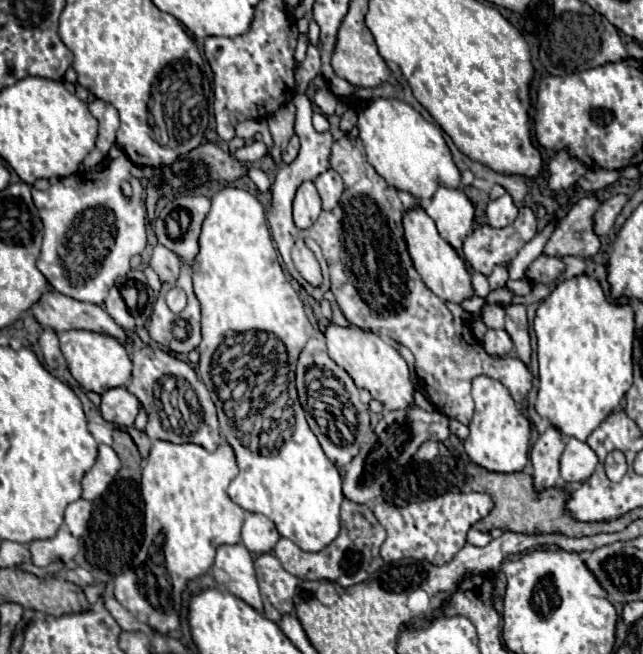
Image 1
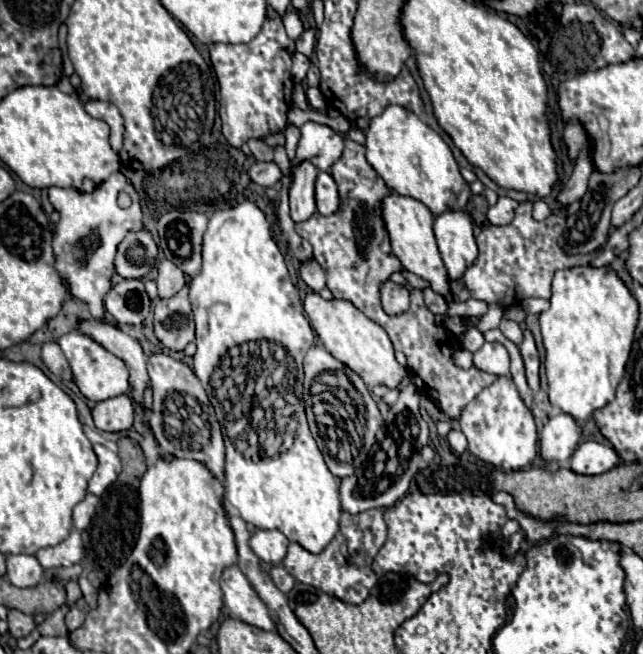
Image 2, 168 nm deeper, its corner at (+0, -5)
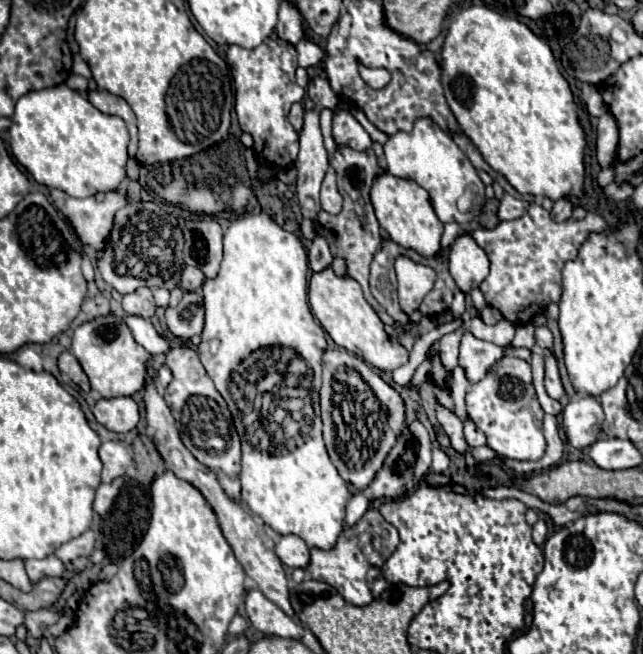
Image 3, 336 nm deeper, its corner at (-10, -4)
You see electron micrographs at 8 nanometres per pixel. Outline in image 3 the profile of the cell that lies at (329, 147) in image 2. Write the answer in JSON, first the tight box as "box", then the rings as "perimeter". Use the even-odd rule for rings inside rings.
{"box":[332,110,372,150],"perimeter":[[[344,110],[332,116],[332,134],[338,146],[350,146],[354,150],[366,150],[372,146],[368,132],[356,122],[356,118]]]}

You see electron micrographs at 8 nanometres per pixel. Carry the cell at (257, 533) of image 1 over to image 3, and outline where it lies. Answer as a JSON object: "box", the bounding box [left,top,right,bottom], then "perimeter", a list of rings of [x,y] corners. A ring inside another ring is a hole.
{"box":[274,534,310,568],"perimeter":[[[294,534],[280,536],[280,540],[274,546],[274,552],[280,558],[280,562],[290,568],[304,568],[310,560],[310,552],[308,552],[306,542]]]}

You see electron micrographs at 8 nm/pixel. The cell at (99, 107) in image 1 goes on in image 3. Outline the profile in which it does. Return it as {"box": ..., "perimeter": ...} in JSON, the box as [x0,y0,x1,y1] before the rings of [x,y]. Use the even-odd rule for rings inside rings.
{"box":[88,90,138,158],"perimeter":[[[92,90],[88,92],[88,100],[104,114],[114,114],[114,116],[120,116],[124,122],[126,122],[126,128],[130,132],[130,144],[128,144],[128,154],[130,158],[134,158],[136,154],[136,144],[138,144],[138,130],[136,130],[136,116],[134,112],[130,110],[130,106],[118,98],[118,96],[112,96],[108,92],[98,92],[98,90]]]}

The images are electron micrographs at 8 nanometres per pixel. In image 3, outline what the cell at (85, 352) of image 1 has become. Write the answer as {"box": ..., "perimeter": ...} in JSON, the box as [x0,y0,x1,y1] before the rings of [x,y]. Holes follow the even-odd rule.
{"box":[70,314,150,398],"perimeter":[[[114,314],[94,318],[94,320],[78,326],[72,336],[70,352],[78,358],[80,366],[84,368],[84,372],[90,380],[92,390],[100,398],[132,396],[144,388],[146,362],[148,362],[150,354],[134,342],[130,330],[126,330],[126,326],[122,326],[122,322],[118,322],[118,318]]]}

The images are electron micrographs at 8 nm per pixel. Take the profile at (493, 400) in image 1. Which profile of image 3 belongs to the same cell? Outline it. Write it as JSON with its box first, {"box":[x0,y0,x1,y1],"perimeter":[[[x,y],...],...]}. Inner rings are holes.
{"box":[466,356,546,462],"perimeter":[[[504,356],[502,362],[494,364],[490,374],[472,384],[466,394],[468,418],[476,424],[478,430],[486,434],[486,444],[498,456],[510,460],[530,460],[536,462],[546,450],[546,440],[542,436],[542,416],[544,410],[538,404],[530,364],[514,356]]]}

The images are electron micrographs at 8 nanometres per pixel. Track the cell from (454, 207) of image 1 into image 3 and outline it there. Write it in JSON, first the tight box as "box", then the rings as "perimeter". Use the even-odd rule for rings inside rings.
{"box":[448,232,490,294],"perimeter":[[[462,232],[450,246],[448,256],[448,270],[456,282],[456,286],[468,294],[472,288],[478,288],[478,284],[488,274],[490,260],[486,252],[476,244],[470,232]]]}

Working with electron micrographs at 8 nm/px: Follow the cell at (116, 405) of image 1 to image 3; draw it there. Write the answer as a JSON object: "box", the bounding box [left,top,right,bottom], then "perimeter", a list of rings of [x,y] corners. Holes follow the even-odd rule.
{"box":[92,396,140,432],"perimeter":[[[130,396],[98,400],[92,408],[96,420],[112,432],[130,432],[136,428],[140,414],[138,404]]]}

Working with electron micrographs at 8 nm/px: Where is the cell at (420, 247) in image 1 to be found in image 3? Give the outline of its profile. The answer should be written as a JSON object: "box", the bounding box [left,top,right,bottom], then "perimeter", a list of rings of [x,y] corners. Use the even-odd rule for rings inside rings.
{"box":[370,172,444,258],"perimeter":[[[386,172],[376,178],[370,198],[372,198],[374,210],[376,210],[376,218],[382,226],[382,230],[386,232],[386,236],[390,236],[390,240],[400,244],[402,248],[410,248],[410,250],[418,252],[420,256],[426,256],[426,258],[434,258],[438,254],[444,224],[438,220],[426,190],[422,190],[418,184],[414,184],[410,180],[394,178],[392,174]]]}

